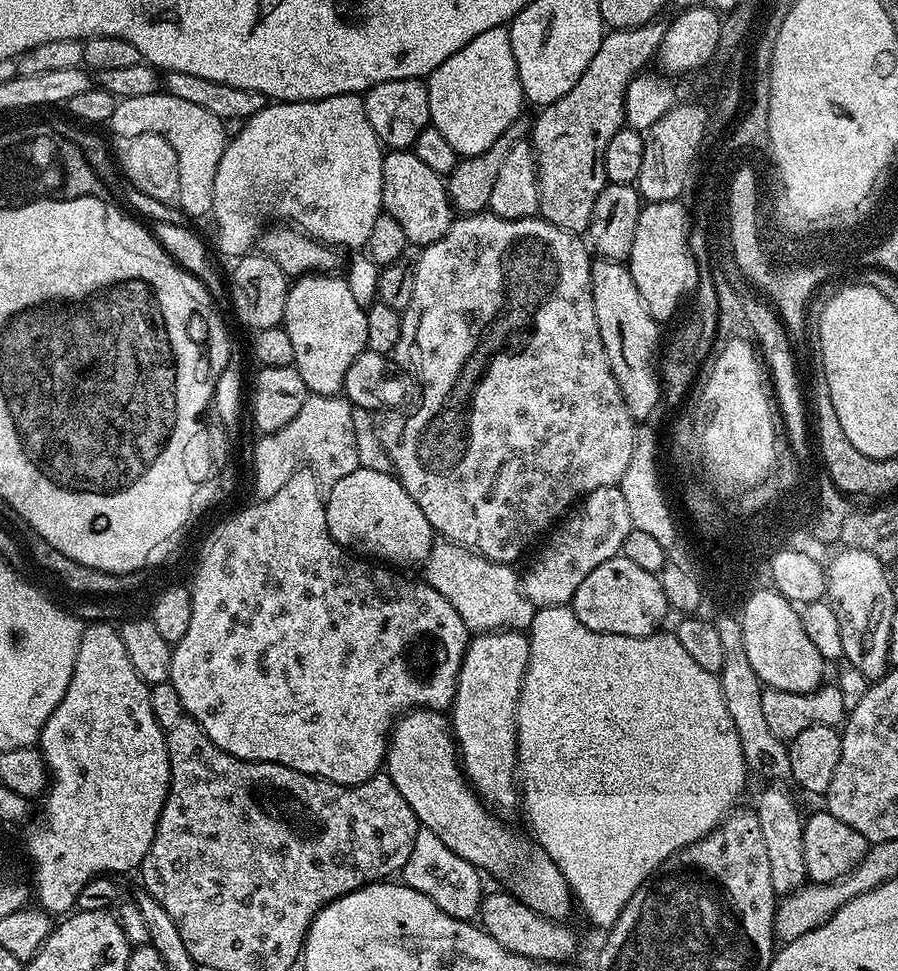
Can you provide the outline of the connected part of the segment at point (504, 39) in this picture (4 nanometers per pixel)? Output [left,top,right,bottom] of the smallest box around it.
[426,27,526,158]

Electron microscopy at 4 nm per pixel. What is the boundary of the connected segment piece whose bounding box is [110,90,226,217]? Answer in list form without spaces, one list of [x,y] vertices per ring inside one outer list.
[[[161,90],[154,94],[145,94],[143,98],[120,100],[112,115],[110,129],[112,128],[113,137],[138,134],[164,136],[177,155],[178,192],[176,200],[179,211],[181,213],[184,211],[188,216],[207,217],[212,211],[214,174],[218,174],[218,162],[222,162],[226,143],[223,124],[224,121],[214,114],[202,110],[202,106],[194,106],[194,102],[174,98],[167,90]]]

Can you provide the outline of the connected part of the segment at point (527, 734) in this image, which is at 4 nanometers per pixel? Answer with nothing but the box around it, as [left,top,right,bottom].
[516,604,750,930]

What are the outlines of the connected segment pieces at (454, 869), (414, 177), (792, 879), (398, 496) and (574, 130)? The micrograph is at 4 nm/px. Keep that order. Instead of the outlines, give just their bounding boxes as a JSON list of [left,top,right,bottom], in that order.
[[402,827,482,922],[382,150,454,246],[754,782,808,897],[324,468,434,566],[530,19,668,233]]

